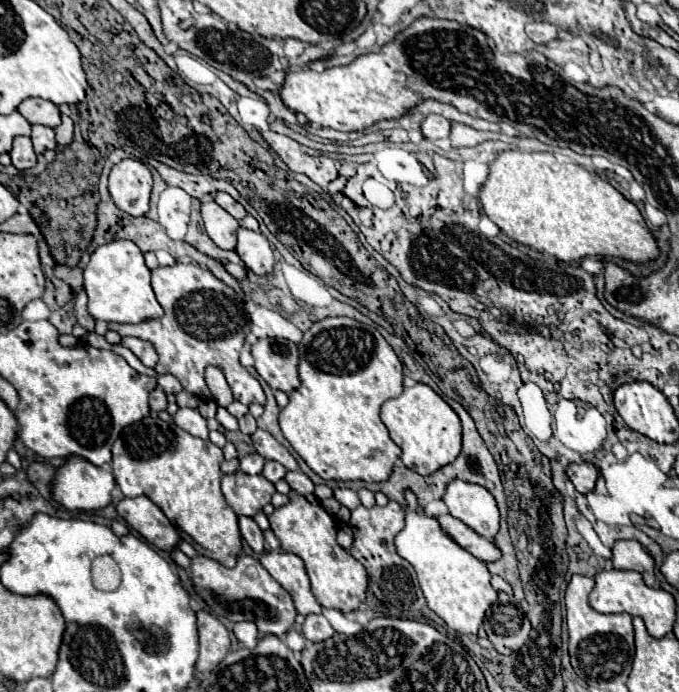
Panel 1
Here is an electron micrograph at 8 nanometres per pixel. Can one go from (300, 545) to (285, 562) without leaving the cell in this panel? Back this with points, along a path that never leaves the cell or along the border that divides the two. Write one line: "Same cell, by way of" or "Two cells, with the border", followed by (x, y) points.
Two cells, with the border (280, 550), (285, 553), (294, 553), (294, 556), (301, 559), (310, 579), (311, 591), (322, 608)

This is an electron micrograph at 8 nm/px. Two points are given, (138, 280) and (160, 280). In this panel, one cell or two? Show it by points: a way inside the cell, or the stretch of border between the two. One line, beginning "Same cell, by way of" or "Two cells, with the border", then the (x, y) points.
Two cells, with the border (108, 324), (110, 322), (139, 324), (143, 321), (161, 318), (164, 315), (162, 305), (157, 301), (151, 287), (150, 270)

